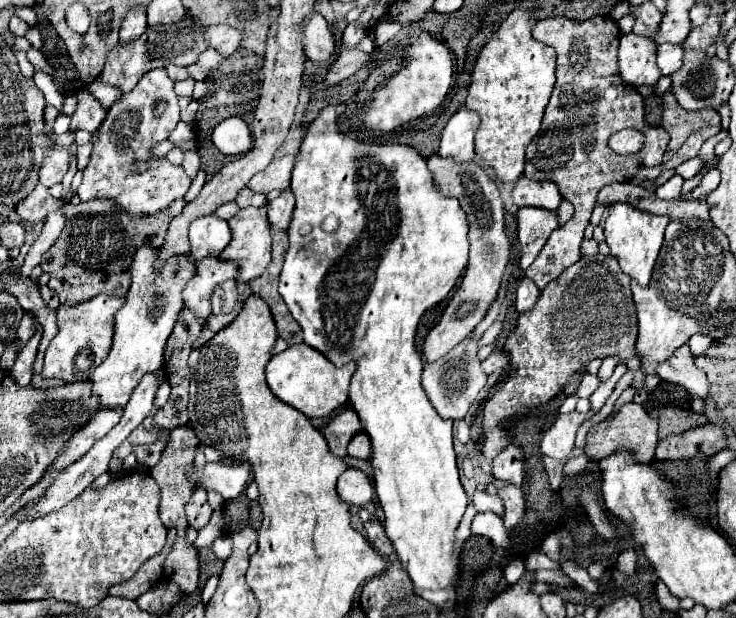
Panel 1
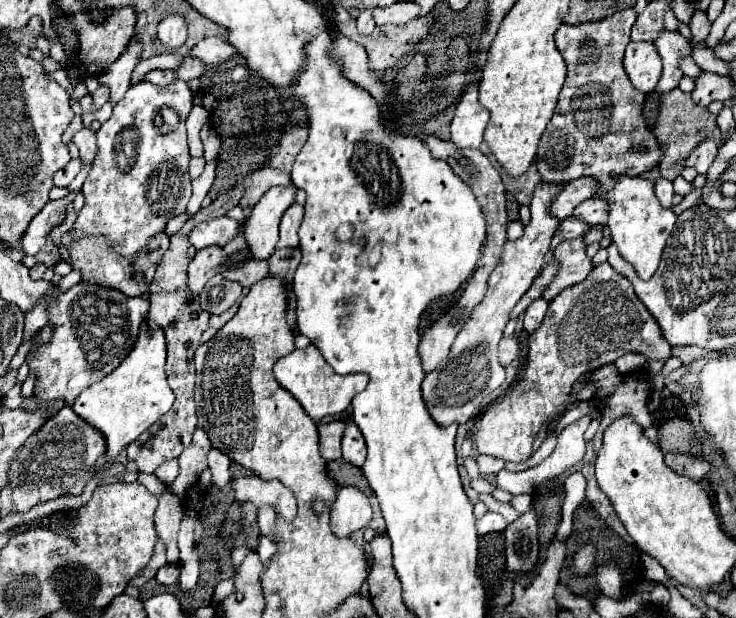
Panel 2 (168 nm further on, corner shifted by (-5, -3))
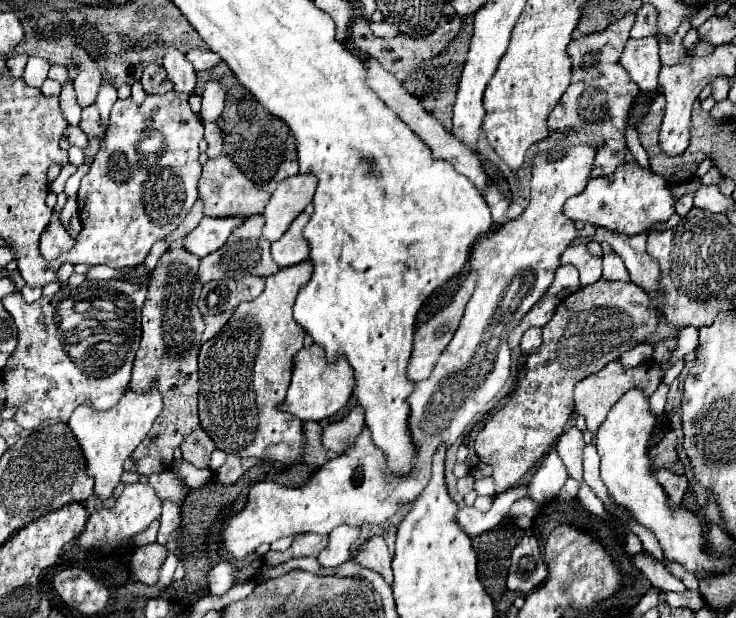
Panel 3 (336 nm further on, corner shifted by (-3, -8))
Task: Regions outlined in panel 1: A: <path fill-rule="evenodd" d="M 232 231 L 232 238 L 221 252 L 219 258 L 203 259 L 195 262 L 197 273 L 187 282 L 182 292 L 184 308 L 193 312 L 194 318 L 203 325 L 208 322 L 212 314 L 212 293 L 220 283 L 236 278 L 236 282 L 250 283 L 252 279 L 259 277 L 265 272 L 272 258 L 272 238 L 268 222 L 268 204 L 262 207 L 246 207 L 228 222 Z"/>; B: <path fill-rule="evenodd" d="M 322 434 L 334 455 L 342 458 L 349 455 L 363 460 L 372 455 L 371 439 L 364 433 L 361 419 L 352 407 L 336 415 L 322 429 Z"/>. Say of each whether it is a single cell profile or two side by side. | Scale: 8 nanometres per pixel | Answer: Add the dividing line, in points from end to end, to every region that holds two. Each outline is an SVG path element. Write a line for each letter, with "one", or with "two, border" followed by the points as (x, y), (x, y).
A: two, border (219, 257), (222, 261), (231, 261), (235, 265), (236, 277)
B: two, border (363, 432), (357, 434), (347, 445), (348, 454)

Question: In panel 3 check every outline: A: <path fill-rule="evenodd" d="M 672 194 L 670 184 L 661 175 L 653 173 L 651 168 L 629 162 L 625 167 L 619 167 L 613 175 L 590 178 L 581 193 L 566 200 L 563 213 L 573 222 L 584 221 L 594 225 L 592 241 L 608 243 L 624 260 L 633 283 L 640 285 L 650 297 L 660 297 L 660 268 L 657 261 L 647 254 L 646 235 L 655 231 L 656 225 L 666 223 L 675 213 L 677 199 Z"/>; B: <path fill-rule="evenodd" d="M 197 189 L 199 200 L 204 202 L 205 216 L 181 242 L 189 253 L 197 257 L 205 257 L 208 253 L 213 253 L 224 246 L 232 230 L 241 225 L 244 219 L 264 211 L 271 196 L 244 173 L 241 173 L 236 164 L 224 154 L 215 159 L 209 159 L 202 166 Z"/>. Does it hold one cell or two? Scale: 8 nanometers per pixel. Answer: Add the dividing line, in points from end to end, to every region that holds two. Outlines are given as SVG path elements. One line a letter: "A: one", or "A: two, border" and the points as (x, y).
A: two, border (594, 226), (605, 227), (622, 234), (633, 235), (643, 233), (645, 235)
B: two, border (205, 216), (235, 216), (243, 219)

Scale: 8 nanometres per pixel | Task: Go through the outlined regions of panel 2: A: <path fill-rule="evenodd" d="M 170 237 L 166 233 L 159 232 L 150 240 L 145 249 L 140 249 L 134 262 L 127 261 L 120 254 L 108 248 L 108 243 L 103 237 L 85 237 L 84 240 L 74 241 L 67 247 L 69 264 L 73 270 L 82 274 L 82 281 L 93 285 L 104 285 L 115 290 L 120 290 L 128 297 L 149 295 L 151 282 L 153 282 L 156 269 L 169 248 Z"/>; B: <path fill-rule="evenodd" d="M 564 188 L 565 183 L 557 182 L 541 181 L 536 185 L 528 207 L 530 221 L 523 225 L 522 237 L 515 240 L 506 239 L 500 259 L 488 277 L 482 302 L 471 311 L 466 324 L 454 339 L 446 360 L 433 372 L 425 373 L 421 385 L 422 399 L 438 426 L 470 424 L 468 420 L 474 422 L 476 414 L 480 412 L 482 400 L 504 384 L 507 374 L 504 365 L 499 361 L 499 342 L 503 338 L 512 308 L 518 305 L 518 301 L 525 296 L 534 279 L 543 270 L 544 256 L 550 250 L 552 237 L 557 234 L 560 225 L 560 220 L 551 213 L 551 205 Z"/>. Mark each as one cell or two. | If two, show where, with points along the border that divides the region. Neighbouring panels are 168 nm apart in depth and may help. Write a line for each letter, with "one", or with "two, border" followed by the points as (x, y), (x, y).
A: one
B: one

